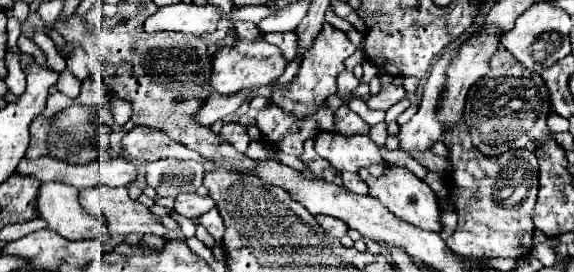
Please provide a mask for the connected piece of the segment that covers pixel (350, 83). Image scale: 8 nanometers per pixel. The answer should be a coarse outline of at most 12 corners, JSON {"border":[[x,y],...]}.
{"border":[[351,70],[337,76],[339,96],[345,104],[349,90],[359,84]]}

